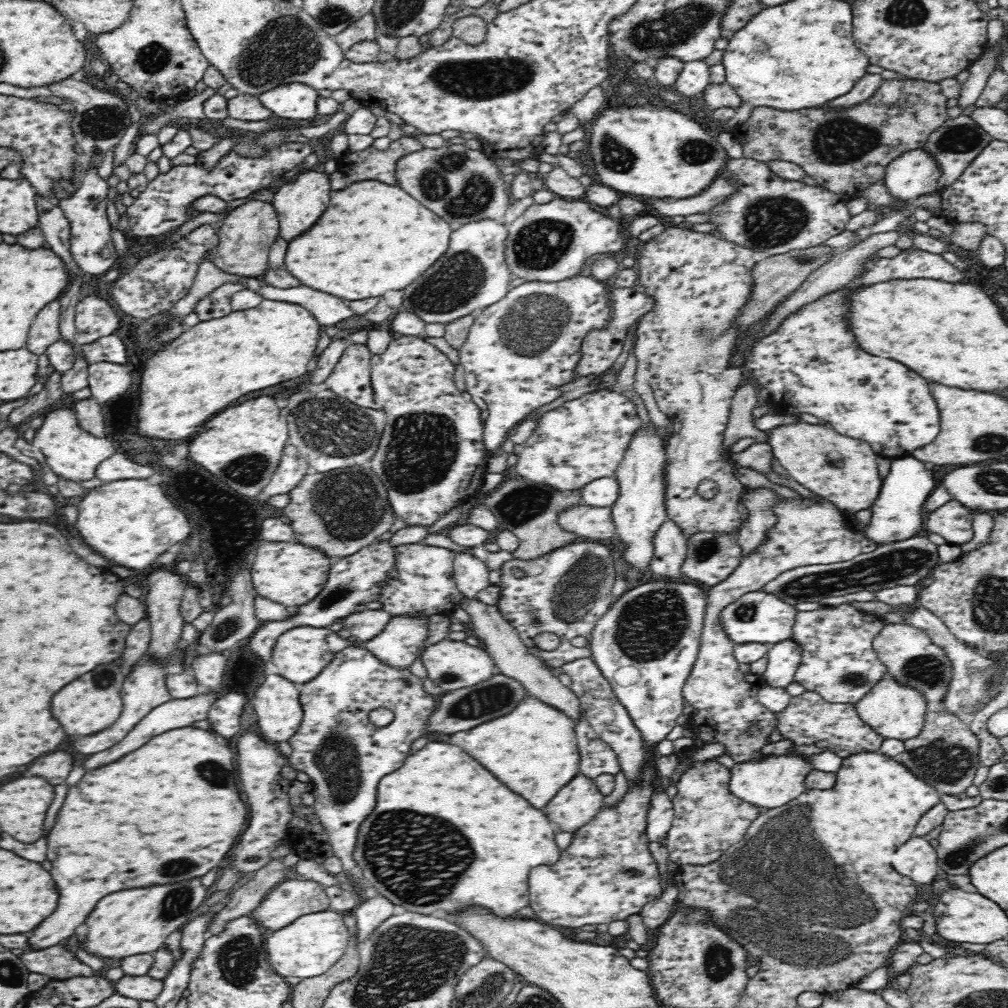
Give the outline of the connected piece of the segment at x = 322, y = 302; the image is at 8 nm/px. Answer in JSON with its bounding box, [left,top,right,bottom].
[256,284,356,326]

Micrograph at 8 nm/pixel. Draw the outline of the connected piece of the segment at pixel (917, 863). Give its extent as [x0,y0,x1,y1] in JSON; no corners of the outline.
[892,836,942,884]

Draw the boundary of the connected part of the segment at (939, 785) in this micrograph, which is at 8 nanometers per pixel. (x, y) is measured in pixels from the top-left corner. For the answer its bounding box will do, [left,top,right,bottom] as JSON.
[894,709,982,797]

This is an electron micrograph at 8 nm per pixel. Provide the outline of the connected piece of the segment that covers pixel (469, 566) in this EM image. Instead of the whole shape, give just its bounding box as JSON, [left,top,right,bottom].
[453,551,490,600]

